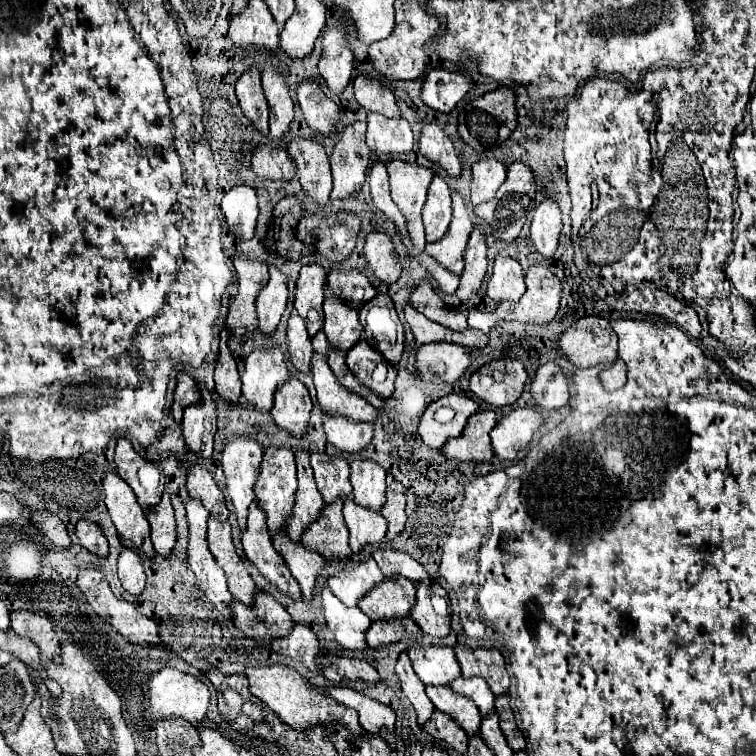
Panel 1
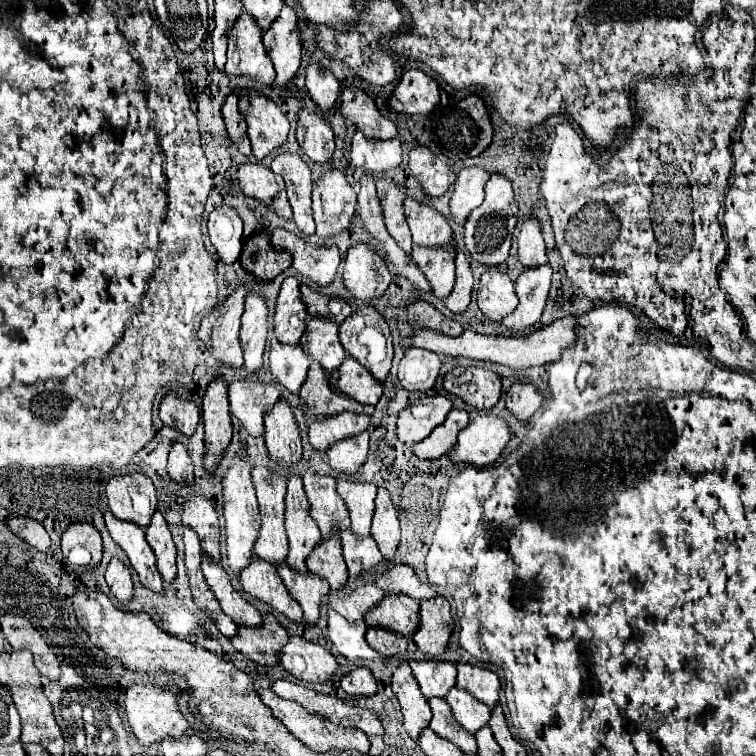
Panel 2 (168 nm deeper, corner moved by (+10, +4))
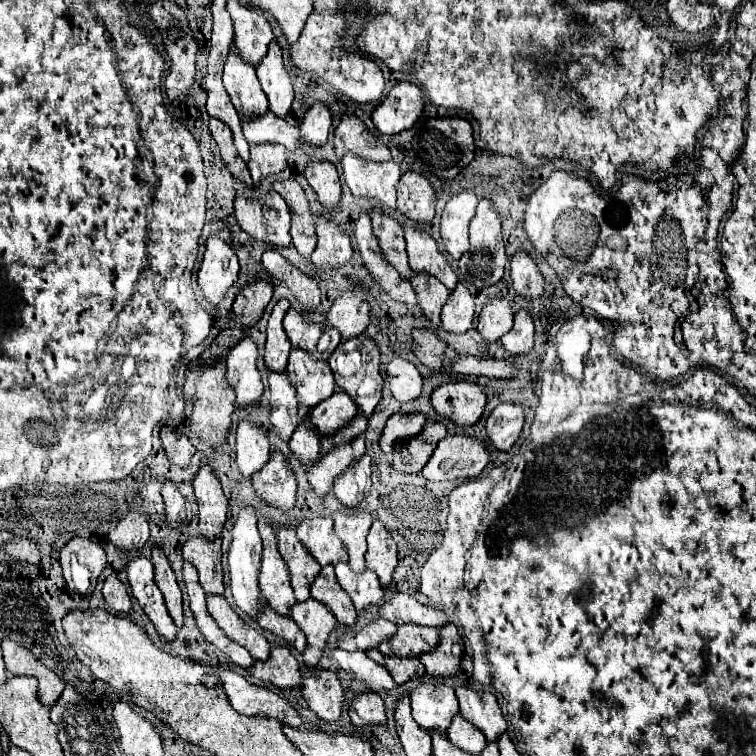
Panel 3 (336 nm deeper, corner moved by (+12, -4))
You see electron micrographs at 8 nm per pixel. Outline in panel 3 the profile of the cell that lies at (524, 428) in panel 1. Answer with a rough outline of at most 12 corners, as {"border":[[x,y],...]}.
{"border":[[446,435],[422,469],[428,481],[474,479],[490,447]]}

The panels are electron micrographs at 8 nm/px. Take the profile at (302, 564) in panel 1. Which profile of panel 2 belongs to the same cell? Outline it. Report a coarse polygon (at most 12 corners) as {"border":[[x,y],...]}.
{"border":[[288,563],[276,565],[308,623],[318,621],[326,579]]}

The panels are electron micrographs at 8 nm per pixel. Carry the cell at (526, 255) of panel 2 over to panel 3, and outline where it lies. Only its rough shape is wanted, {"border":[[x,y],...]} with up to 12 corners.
{"border":[[524,251],[510,259],[514,291],[524,299],[544,293],[544,277]]}

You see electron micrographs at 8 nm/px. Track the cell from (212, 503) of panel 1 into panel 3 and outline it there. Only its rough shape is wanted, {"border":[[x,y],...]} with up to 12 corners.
{"border":[[188,539],[184,561],[200,575],[206,595],[224,593],[220,539]]}

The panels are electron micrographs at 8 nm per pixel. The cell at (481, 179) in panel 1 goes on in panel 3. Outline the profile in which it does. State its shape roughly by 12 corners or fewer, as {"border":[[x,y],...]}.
{"border":[[460,191],[446,203],[440,237],[458,261],[468,251],[468,223],[478,197]]}

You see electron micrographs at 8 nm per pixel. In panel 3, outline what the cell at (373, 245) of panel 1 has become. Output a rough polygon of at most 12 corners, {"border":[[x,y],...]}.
{"border":[[366,289],[342,293],[326,315],[342,343],[366,335]]}

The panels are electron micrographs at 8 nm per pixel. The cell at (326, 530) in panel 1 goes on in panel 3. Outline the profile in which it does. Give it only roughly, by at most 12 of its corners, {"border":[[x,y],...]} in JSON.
{"border":[[324,567],[310,587],[312,599],[330,609],[344,627],[358,613],[336,583],[334,567]]}

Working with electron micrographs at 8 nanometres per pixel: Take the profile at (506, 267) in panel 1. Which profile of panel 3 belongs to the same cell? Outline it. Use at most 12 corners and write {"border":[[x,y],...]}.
{"border":[[492,297],[478,315],[476,329],[486,343],[512,329],[514,309]]}

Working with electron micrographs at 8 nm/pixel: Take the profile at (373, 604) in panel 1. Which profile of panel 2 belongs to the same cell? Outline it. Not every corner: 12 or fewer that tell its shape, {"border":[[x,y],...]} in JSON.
{"border":[[386,595],[364,617],[410,637],[418,627],[418,601]]}

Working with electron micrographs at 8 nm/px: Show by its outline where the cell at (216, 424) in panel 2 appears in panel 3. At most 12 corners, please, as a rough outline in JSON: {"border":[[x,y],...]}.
{"border":[[212,467],[194,479],[200,533],[220,537],[228,501]]}

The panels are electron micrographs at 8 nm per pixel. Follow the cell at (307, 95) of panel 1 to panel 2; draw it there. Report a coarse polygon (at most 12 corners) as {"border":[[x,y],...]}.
{"border":[[298,111],[296,139],[314,163],[328,163],[334,133],[324,115]]}

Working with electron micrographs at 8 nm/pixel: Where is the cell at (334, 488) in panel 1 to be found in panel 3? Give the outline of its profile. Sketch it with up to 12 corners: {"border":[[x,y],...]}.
{"border":[[332,517],[302,521],[296,535],[322,567],[348,561]]}

